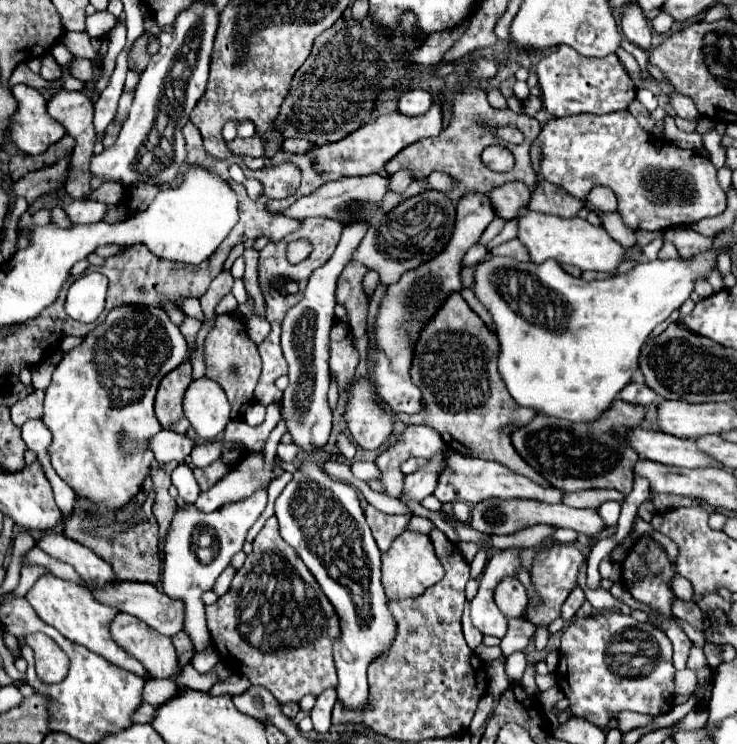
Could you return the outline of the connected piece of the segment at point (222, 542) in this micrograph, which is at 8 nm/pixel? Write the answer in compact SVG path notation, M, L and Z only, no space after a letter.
M255 493L249 501L237 505L223 505L213 513L201 513L195 505L179 507L173 515L165 543L165 569L163 569L163 591L169 597L181 597L185 601L185 633L189 633L197 651L209 645L211 637L205 625L205 605L201 595L213 587L221 571L229 565L231 557L243 549L247 531L259 519L267 505L267 493Z

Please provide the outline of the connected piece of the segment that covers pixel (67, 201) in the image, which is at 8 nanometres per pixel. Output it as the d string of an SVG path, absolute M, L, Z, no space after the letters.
M65 195L61 197L61 203L65 205L65 213L73 223L97 223L107 215L107 205L91 199L73 199Z

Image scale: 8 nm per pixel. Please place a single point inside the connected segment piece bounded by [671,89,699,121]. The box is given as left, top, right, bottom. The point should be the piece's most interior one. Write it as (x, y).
(685, 108)

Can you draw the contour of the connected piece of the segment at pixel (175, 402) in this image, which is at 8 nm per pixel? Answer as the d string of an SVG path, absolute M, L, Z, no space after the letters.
M185 361L171 373L167 373L157 389L155 397L155 415L163 429L175 431L175 433L187 433L189 421L185 419L181 399L185 395L185 389L191 383L191 363Z

